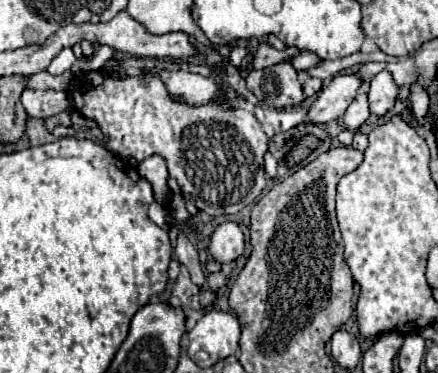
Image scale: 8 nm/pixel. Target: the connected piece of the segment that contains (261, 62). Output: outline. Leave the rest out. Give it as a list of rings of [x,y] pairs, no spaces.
[[[260,42],[258,44],[258,52],[256,52],[256,58],[252,62],[252,68],[266,68],[266,66],[274,66],[278,62],[286,62],[290,60],[298,50],[290,48],[290,56],[280,56],[280,52],[276,48],[272,48],[268,42]]]

